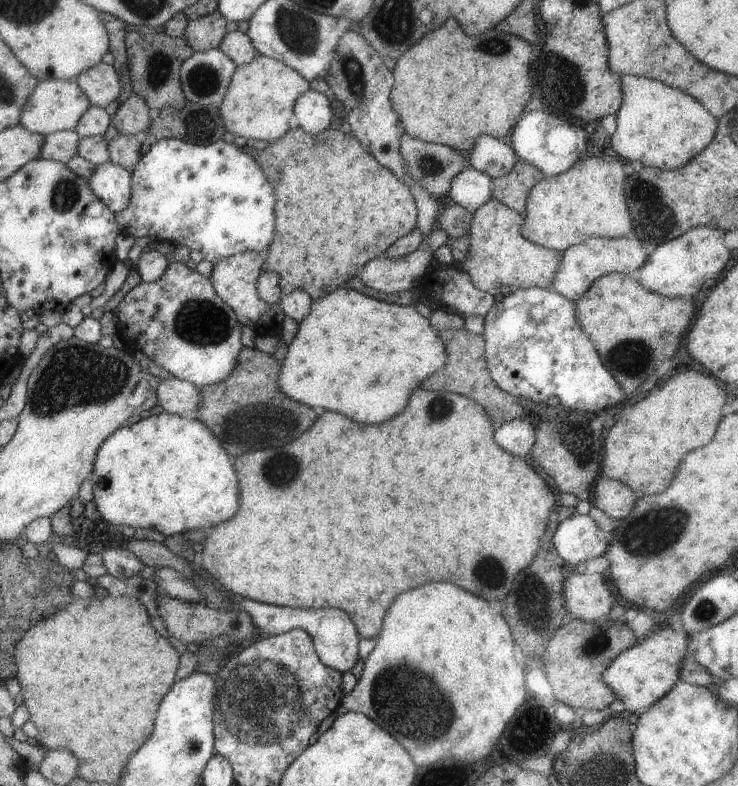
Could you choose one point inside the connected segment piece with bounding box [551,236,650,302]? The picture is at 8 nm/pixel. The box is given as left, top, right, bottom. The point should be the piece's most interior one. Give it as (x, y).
(582, 264)

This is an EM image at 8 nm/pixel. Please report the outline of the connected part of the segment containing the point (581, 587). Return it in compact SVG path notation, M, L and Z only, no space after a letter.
M573 572L563 584L567 611L574 618L598 621L606 616L614 604L614 594L602 573Z

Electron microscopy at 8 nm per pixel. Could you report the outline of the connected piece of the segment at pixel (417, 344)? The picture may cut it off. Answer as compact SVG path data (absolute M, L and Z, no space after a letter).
M338 288L336 292L314 300L310 314L299 324L282 362L279 387L300 404L336 410L350 420L364 424L386 422L406 408L410 394L422 380L448 363L446 345L436 331L431 321L418 313L414 304L386 304L364 296L362 292Z

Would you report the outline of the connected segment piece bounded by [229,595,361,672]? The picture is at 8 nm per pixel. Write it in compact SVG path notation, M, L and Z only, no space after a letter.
M232 595L229 604L233 611L244 611L254 618L255 626L259 632L266 632L270 635L279 635L292 629L304 629L312 636L315 651L319 654L320 660L325 665L339 670L340 672L350 671L352 666L358 662L358 638L356 627L351 616L336 608L326 610L294 610L294 608L269 605L252 599L245 599L240 595Z

